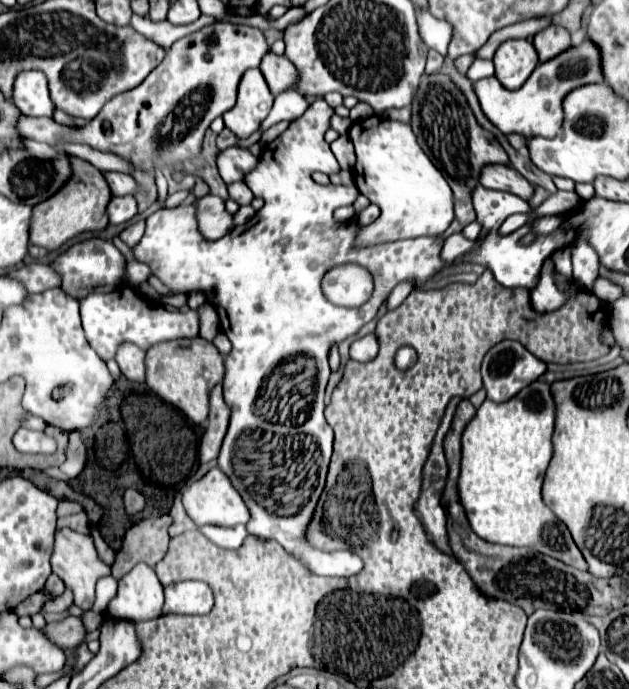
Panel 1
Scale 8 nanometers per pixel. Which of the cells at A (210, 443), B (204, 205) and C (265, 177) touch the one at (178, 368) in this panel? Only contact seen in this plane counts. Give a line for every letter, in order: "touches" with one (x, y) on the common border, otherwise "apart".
A: touches (208, 402)
B: apart
C: touches (224, 370)

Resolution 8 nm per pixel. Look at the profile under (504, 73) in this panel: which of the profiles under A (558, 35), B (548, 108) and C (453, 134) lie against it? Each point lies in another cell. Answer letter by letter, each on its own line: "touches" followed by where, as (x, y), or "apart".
A: touches (536, 51)
B: touches (509, 88)
C: apart

